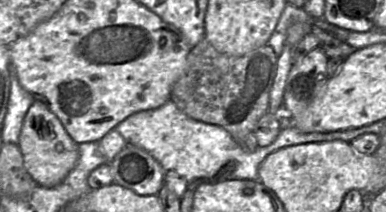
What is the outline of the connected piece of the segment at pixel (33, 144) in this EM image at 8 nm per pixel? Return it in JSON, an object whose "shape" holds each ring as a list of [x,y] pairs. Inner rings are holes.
{"shape":[[[34,101],[30,106],[24,118],[18,145],[26,170],[43,187],[60,184],[75,167],[79,157],[78,144],[66,132],[58,118],[40,101]]]}

